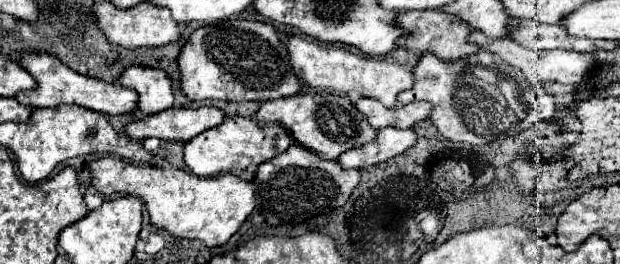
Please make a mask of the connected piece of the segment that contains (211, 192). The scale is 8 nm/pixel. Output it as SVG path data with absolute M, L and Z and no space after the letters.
M114 156L90 162L90 170L92 170L92 184L98 192L106 196L132 194L146 204L150 222L156 228L164 228L172 236L202 240L210 248L226 244L228 238L244 224L244 220L256 206L254 200L256 184L240 180L234 174L200 178L186 170L138 166Z

